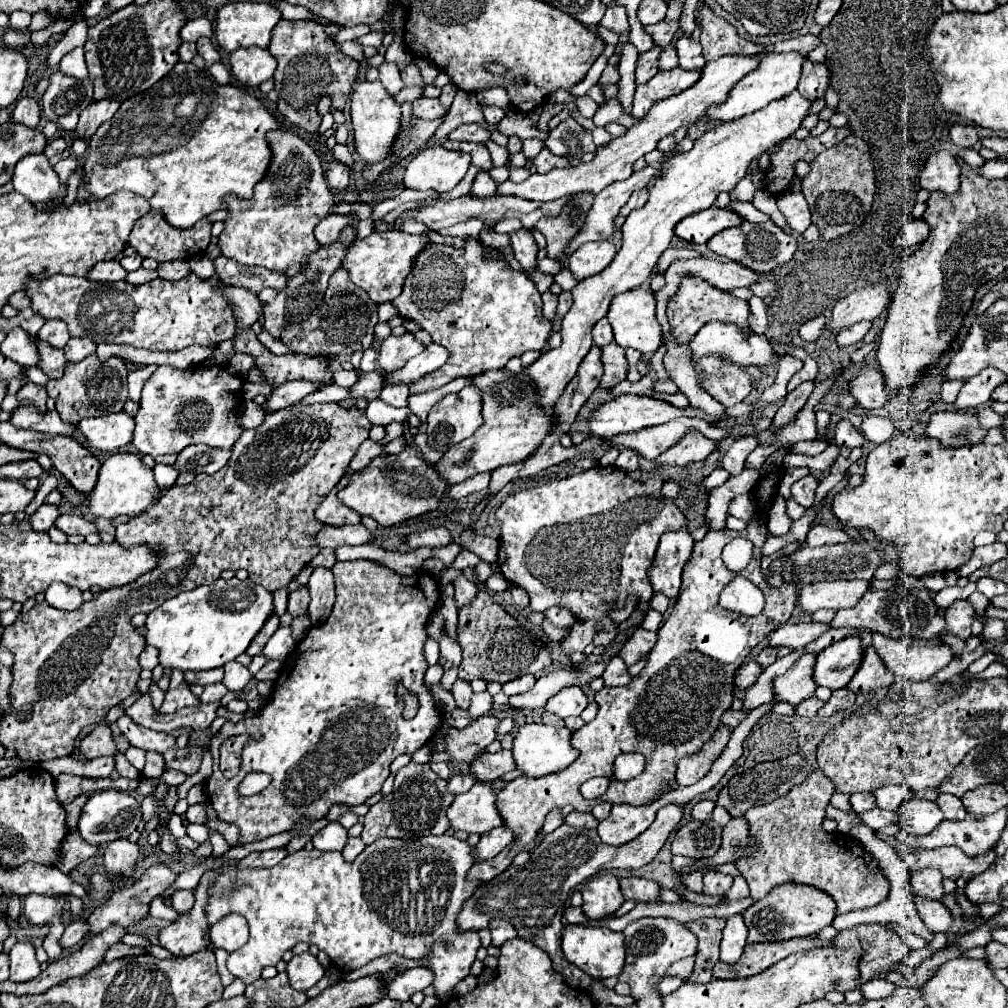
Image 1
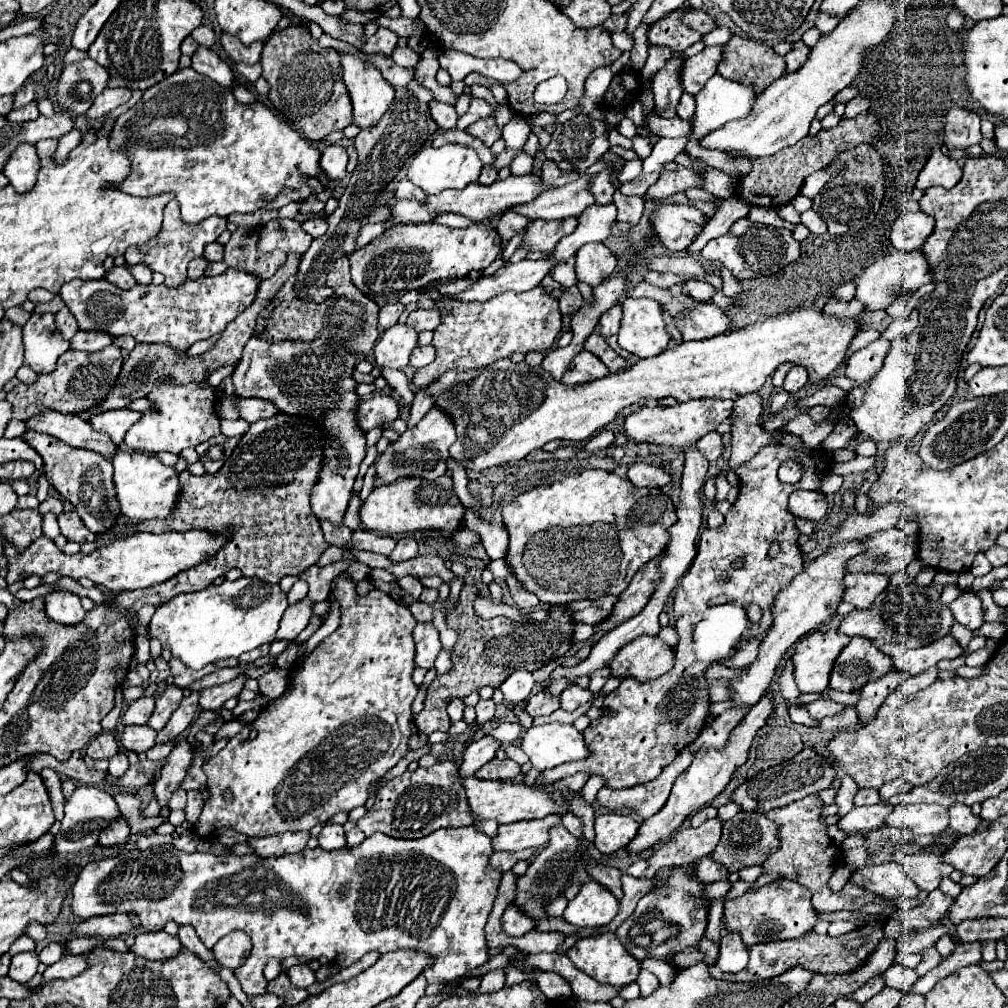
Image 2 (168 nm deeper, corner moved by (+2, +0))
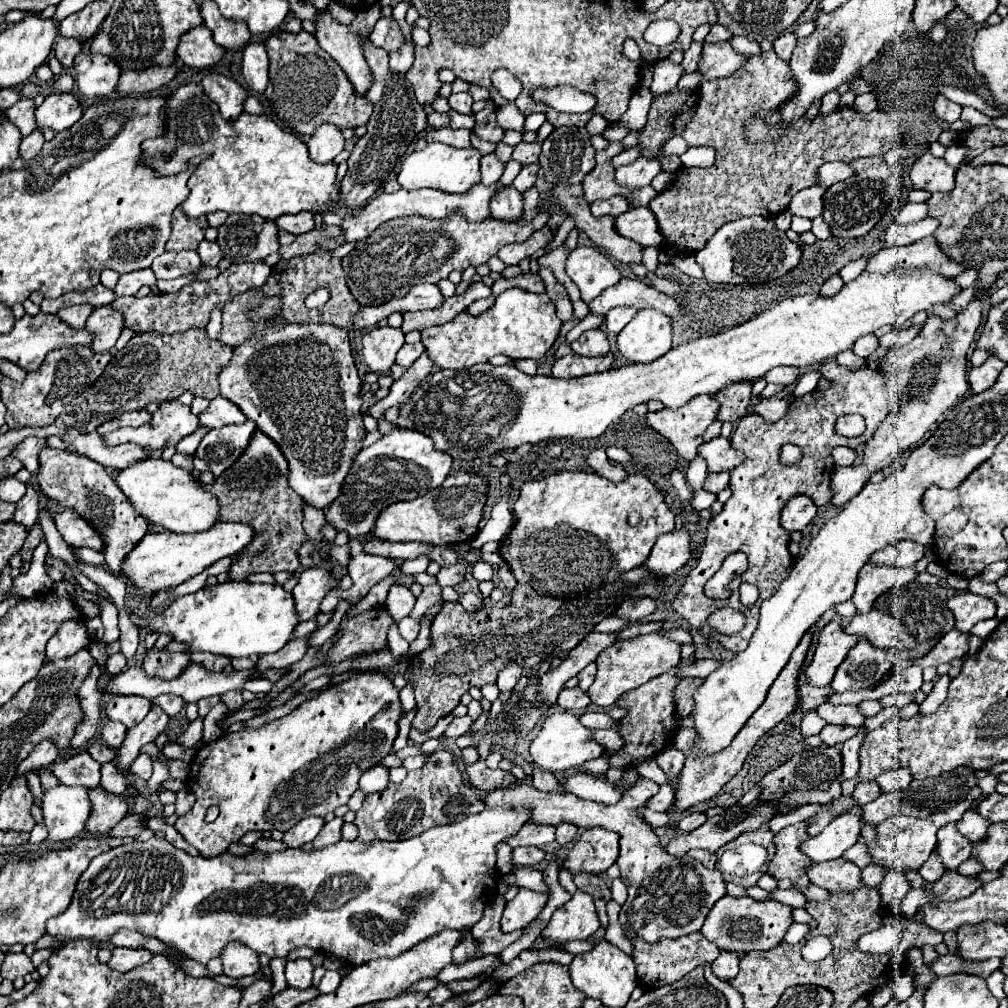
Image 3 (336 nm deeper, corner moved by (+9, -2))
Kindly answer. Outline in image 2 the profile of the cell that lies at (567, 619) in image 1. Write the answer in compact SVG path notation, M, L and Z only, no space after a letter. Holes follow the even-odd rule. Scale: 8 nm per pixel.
M603 596L597 600L579 600L579 602L571 602L567 604L567 608L573 610L573 618L585 624L599 624L603 620L607 620L615 608L615 604L619 602L617 596Z

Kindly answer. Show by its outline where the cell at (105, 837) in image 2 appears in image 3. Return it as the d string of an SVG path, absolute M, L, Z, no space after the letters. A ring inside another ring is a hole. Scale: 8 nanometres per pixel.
M92 788L88 794L92 800L92 814L88 818L86 830L94 836L108 834L114 824L118 824L128 814L128 806L118 796L106 794L100 788Z

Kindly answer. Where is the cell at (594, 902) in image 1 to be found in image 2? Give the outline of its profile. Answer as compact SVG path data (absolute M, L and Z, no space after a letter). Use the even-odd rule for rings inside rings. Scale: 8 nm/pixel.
M587 882L581 886L579 894L567 904L563 912L563 920L567 920L573 926L605 926L609 924L619 910L619 900L605 890L603 886L597 886L597 882Z

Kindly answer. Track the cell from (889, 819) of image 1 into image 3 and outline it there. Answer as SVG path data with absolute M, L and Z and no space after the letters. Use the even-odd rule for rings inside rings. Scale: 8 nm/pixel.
M846 812L844 816L836 816L820 836L808 838L802 844L802 852L806 852L814 862L826 862L840 858L844 850L848 850L852 844L860 838L860 816Z

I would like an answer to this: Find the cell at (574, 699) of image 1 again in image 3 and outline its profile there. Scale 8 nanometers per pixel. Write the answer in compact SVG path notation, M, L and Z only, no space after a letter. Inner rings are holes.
M564 688L558 696L558 706L568 712L582 712L588 704L590 704L590 698L580 688L572 688L572 690Z

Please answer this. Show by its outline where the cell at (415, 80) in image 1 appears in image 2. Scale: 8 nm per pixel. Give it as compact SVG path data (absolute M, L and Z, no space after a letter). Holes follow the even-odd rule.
M395 46L391 58L399 66L417 66L417 62L419 62L419 54L413 52L409 46Z

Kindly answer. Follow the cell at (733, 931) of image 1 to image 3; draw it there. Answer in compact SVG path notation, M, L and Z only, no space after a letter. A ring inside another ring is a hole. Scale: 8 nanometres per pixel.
M720 952L720 956L712 962L712 972L722 980L730 980L732 976L736 976L738 974L738 954Z

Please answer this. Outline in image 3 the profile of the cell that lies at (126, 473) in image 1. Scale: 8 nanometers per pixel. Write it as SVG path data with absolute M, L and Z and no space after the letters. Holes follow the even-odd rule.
M162 458L140 460L114 476L130 504L154 526L170 532L200 532L218 522L218 500L194 484L194 476Z

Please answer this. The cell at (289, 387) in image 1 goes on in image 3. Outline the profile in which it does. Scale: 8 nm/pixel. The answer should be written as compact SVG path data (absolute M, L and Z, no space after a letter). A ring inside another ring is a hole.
M216 396L210 402L210 406L200 414L200 426L208 426L208 428L222 428L226 424L242 424L244 420L246 420L244 412L240 412L240 408L236 408L236 404L232 404L224 396Z

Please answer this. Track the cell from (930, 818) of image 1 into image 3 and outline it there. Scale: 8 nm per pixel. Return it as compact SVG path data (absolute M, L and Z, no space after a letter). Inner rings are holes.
M976 786L970 796L961 803L958 802L956 808L950 808L946 812L936 812L936 816L928 816L928 818L908 818L908 816L890 816L888 820L884 820L880 826L876 826L876 834L878 834L878 846L870 848L870 856L874 864L884 866L886 870L896 868L896 870L918 870L928 856L932 854L932 850L936 848L936 830L940 826L944 826L946 822L956 822L960 820L960 814L964 810L971 808L972 801L982 794L982 790Z

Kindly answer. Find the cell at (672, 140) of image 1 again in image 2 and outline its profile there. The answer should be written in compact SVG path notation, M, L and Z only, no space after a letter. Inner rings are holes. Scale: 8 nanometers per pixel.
M687 56L673 58L669 64L655 76L651 88L655 92L655 108L663 114L663 118L675 118L677 116L677 104L683 94L681 88L681 68Z

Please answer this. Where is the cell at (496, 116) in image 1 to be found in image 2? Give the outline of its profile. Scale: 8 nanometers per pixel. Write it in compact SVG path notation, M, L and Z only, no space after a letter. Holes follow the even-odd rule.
M475 98L475 100L471 100L471 106L469 106L469 110L459 118L459 122L457 122L457 128L461 128L461 130L465 130L471 122L475 122L475 120L481 120L481 118L487 118L487 116L491 116L493 114L493 110L491 110L491 106L485 102L485 100L481 100L481 98Z

